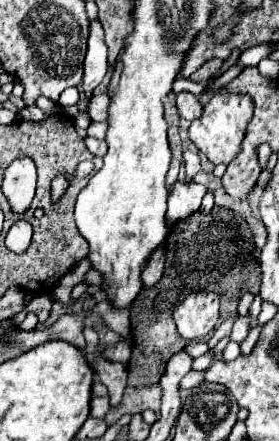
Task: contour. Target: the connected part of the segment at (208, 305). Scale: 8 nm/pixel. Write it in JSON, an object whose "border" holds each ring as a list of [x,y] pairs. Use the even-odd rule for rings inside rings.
{"border":[[[193,293],[173,313],[179,335],[199,339],[209,335],[219,319],[219,297],[215,293]]]}

